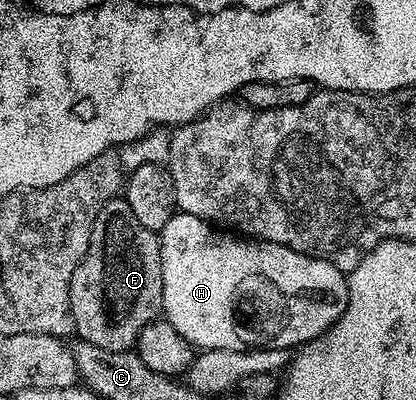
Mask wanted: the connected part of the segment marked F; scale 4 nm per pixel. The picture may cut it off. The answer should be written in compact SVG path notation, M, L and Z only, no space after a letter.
M115 198L110 200L104 206L104 210L100 210L100 214L96 218L96 222L92 226L92 238L88 250L84 254L84 258L76 266L76 270L72 274L72 282L70 283L70 317L74 320L74 331L77 339L87 340L92 346L100 346L109 352L128 352L137 345L138 336L144 330L144 326L148 326L152 321L159 319L162 312L162 241L159 233L148 230L148 226L140 226L136 214L132 214L132 206L128 206L128 202L124 198Z

